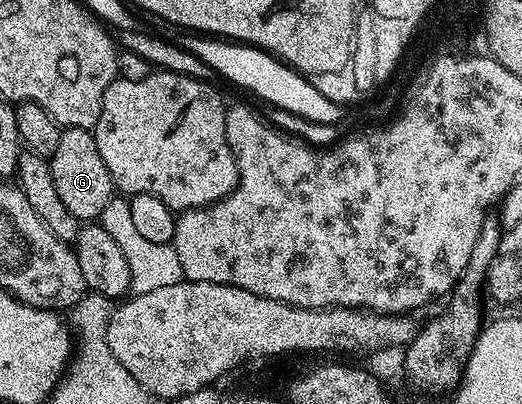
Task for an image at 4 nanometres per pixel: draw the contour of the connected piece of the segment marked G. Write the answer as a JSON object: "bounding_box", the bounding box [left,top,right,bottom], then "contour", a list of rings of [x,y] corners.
{"bounding_box":[48,128,114,223],"contour":[[[65,128],[58,139],[58,148],[48,162],[54,175],[54,187],[62,203],[66,203],[66,211],[74,215],[81,223],[92,223],[106,211],[106,203],[114,196],[114,186],[110,179],[110,171],[106,171],[106,163],[102,163],[102,155],[98,155],[98,143],[93,130]]]}

